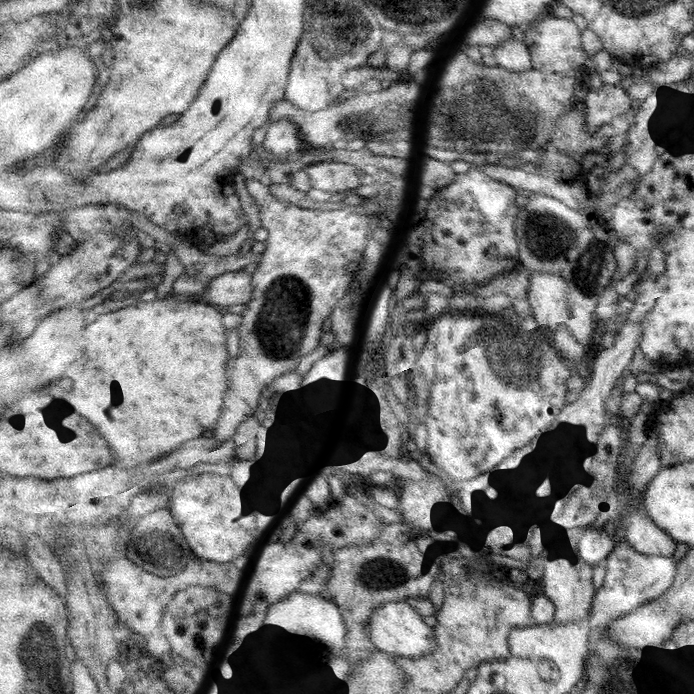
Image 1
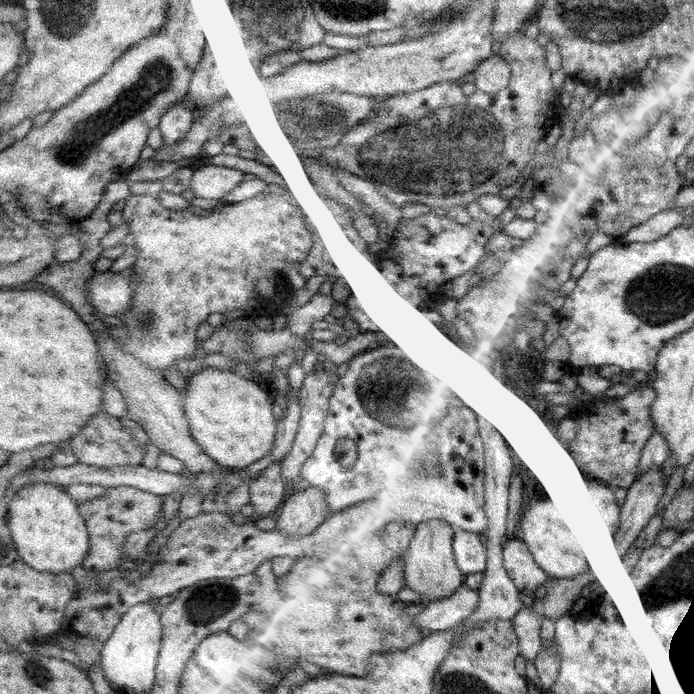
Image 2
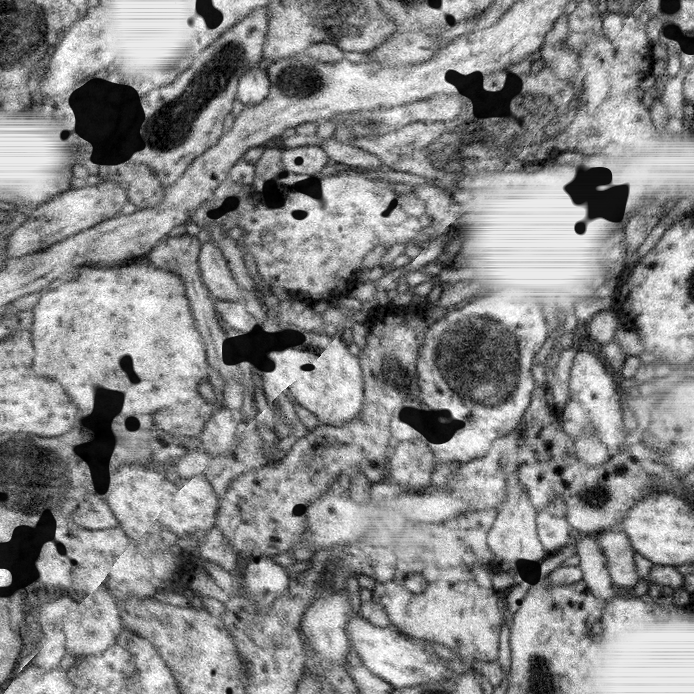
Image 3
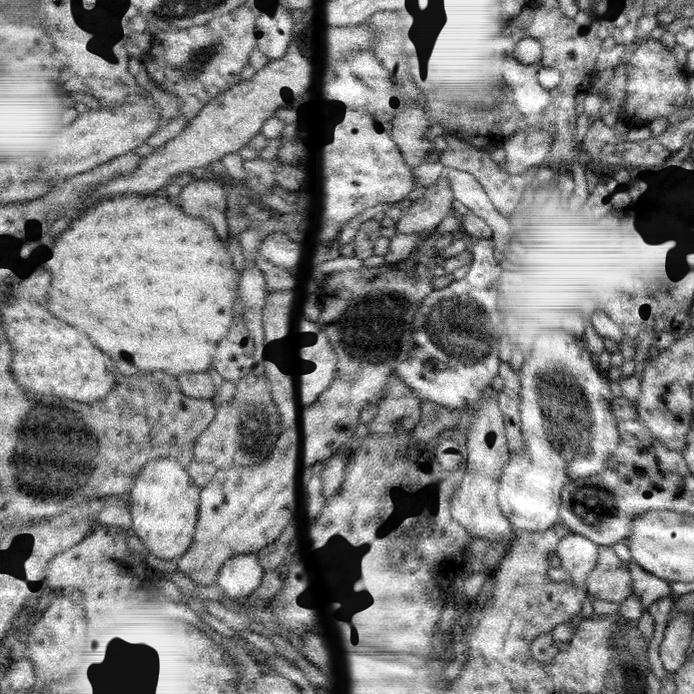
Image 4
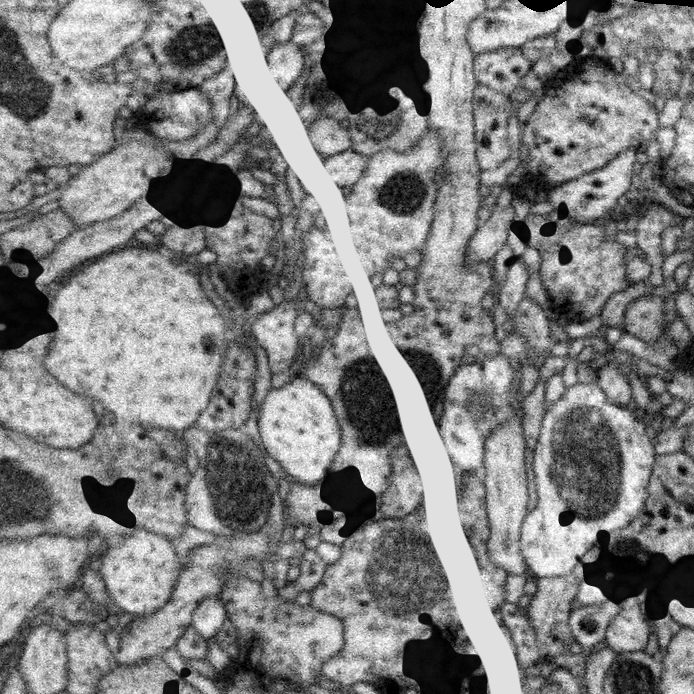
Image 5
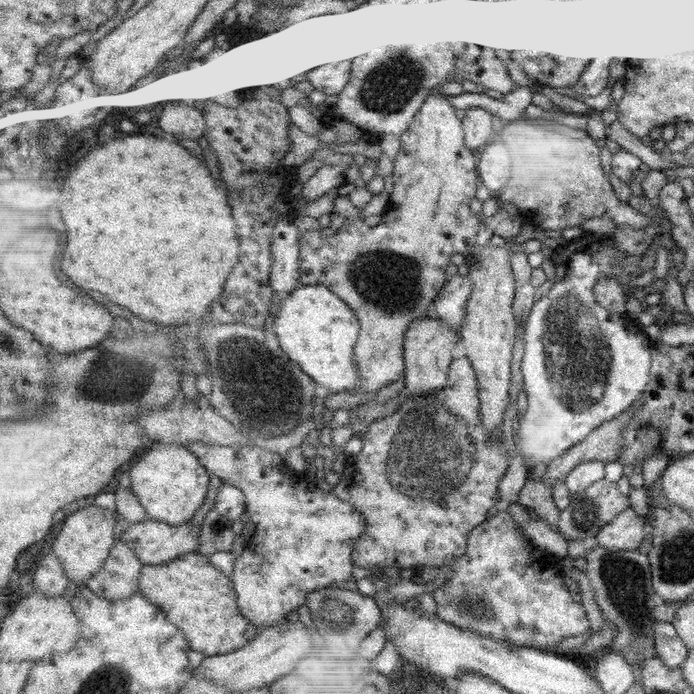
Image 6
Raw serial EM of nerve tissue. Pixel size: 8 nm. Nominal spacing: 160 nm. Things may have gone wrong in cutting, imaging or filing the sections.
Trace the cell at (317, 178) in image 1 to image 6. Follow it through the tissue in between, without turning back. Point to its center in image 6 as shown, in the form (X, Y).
(330, 78)

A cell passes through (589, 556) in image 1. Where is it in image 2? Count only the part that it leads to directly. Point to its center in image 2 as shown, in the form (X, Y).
(471, 555)

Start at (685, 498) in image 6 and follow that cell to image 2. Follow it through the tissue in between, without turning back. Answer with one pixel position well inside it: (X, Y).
(559, 536)

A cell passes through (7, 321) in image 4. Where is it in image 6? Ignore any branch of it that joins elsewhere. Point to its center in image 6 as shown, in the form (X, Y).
(31, 290)

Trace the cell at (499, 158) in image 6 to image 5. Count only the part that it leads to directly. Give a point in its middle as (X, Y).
(512, 293)

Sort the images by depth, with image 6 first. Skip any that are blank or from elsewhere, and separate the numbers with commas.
6, 5, 4, 3, 2, 1

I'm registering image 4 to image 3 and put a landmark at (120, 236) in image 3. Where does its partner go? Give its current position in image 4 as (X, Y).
(129, 180)

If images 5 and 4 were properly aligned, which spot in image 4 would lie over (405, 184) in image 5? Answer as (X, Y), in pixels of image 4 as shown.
(363, 128)

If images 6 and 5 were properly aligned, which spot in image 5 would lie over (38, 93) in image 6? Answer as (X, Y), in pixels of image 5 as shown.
(40, 210)

